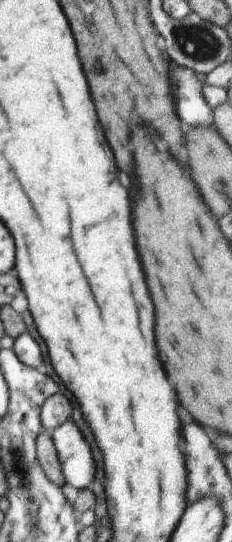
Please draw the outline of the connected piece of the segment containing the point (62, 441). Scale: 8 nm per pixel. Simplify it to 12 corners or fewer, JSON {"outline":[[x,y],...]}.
{"outline":[[80,429],[50,431],[66,484],[86,489],[94,459]]}

